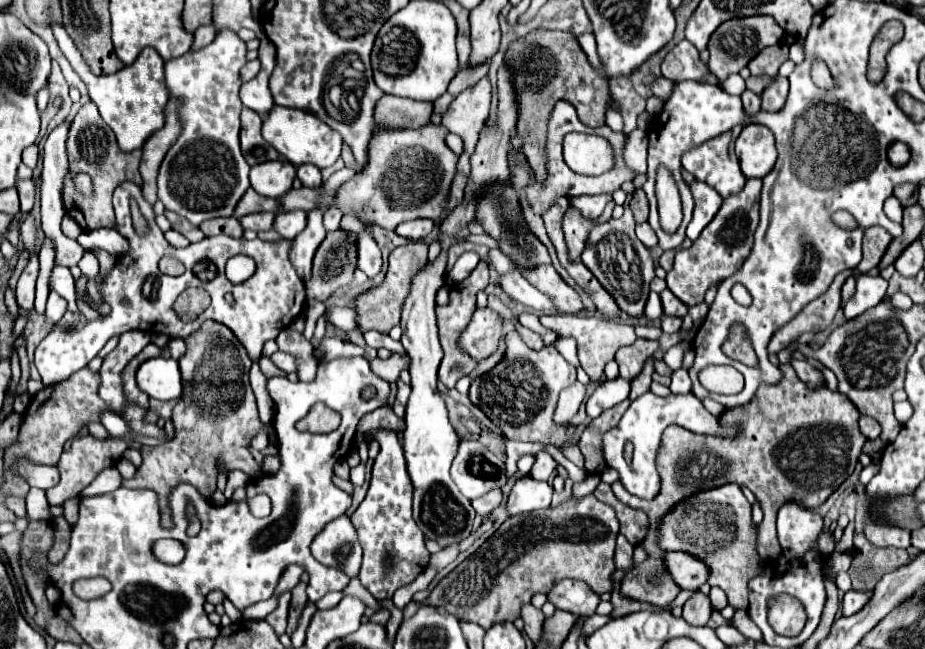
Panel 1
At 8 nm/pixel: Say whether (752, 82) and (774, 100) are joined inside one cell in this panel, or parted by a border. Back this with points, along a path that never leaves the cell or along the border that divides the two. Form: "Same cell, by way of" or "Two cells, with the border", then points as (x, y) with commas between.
Two cells, with the border (761, 96), (764, 90), (772, 83), (773, 79)

